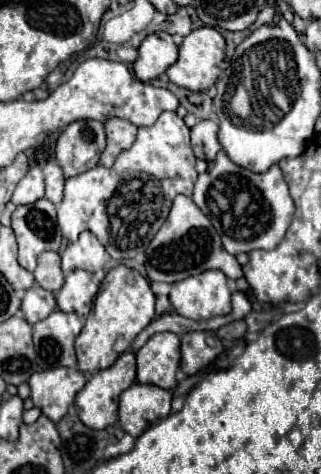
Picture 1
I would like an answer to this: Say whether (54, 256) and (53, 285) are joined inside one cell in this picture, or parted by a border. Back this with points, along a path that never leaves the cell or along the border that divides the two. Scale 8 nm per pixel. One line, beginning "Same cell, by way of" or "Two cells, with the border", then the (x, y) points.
Same cell, by way of (50, 271)

